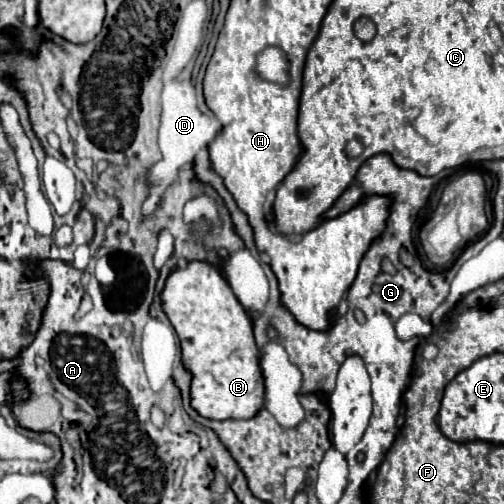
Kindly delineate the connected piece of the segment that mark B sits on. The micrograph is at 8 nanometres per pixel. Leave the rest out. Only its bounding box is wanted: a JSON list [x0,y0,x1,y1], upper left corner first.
[161,262,263,420]

